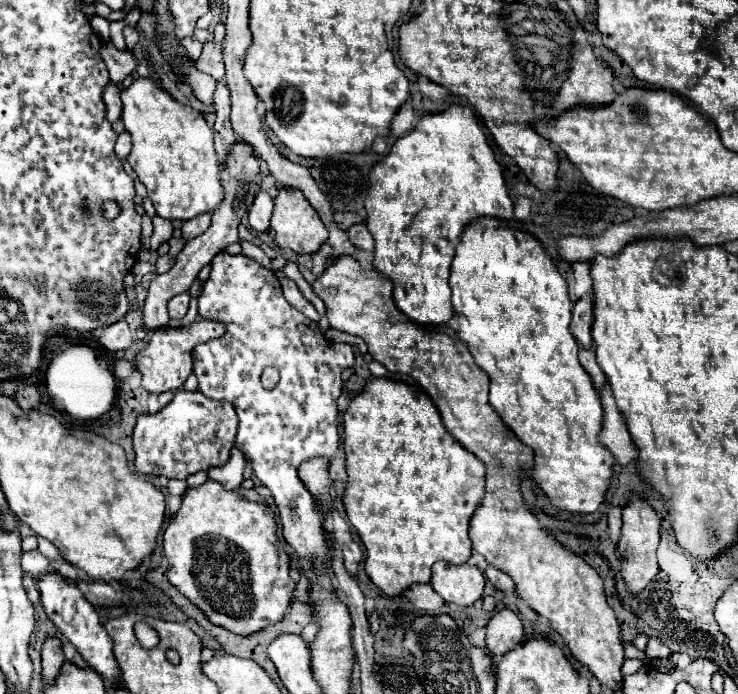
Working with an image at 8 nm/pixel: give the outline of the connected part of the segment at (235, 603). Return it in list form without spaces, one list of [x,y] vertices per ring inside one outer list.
[[[208,480],[198,488],[188,488],[178,514],[164,532],[164,554],[168,558],[170,584],[192,600],[212,624],[230,630],[238,636],[252,636],[286,614],[292,602],[296,582],[288,574],[290,558],[276,536],[274,510],[268,504],[258,504],[240,496],[240,490],[224,490],[218,482]]]

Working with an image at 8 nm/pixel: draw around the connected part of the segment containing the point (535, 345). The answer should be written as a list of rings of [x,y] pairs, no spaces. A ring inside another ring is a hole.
[[[480,218],[476,222],[472,222],[466,230],[464,236],[456,248],[456,256],[452,260],[452,268],[450,268],[450,288],[452,288],[452,304],[456,310],[456,320],[460,324],[460,340],[468,346],[470,354],[474,356],[476,364],[490,376],[490,406],[498,412],[498,416],[502,418],[504,426],[508,430],[514,432],[514,436],[528,448],[532,448],[534,452],[534,464],[532,468],[528,468],[528,478],[544,492],[544,496],[550,500],[550,504],[558,510],[564,510],[568,514],[592,514],[598,510],[598,506],[604,502],[604,496],[610,488],[610,480],[612,480],[612,468],[614,468],[614,456],[612,452],[598,440],[598,434],[602,430],[602,402],[600,402],[600,394],[596,392],[596,388],[592,386],[592,380],[588,376],[588,372],[580,366],[578,362],[578,342],[576,338],[570,334],[570,312],[572,312],[572,302],[568,296],[568,284],[566,280],[560,276],[556,264],[552,262],[552,258],[546,254],[546,250],[542,248],[542,244],[532,236],[526,234],[522,230],[512,230],[510,226],[504,226],[498,220],[488,220],[488,218]]]

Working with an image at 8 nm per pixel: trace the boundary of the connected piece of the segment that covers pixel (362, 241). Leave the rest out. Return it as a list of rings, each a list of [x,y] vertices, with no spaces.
[[[360,222],[360,224],[354,224],[348,228],[348,238],[352,240],[354,246],[362,248],[362,250],[368,250],[368,252],[374,252],[374,238],[372,234],[368,232],[366,224]]]

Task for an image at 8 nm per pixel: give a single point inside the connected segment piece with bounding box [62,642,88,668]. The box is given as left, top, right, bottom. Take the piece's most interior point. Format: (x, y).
(70, 652)

